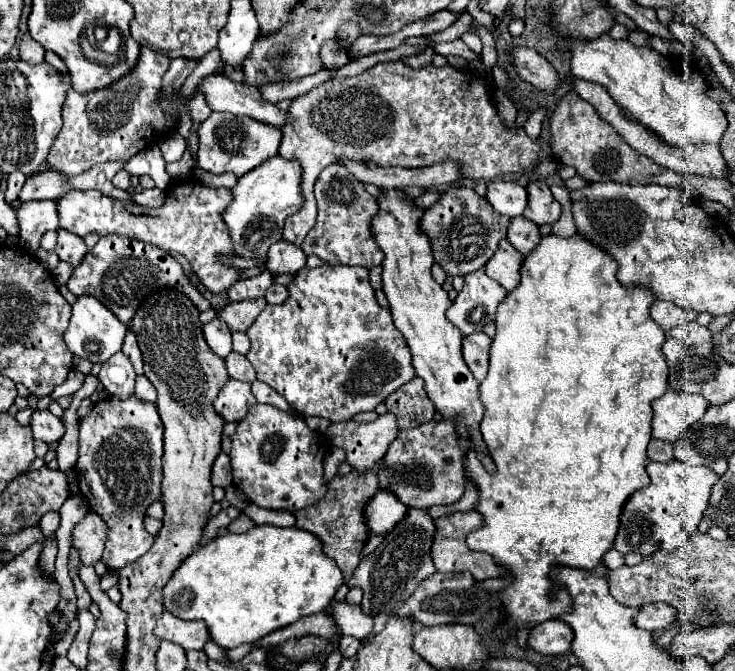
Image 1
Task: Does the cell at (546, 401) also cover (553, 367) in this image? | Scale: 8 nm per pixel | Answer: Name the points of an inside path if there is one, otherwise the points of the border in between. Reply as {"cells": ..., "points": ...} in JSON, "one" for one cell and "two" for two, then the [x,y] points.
{"cells":"one","points":[[556,397],[567,378]]}

